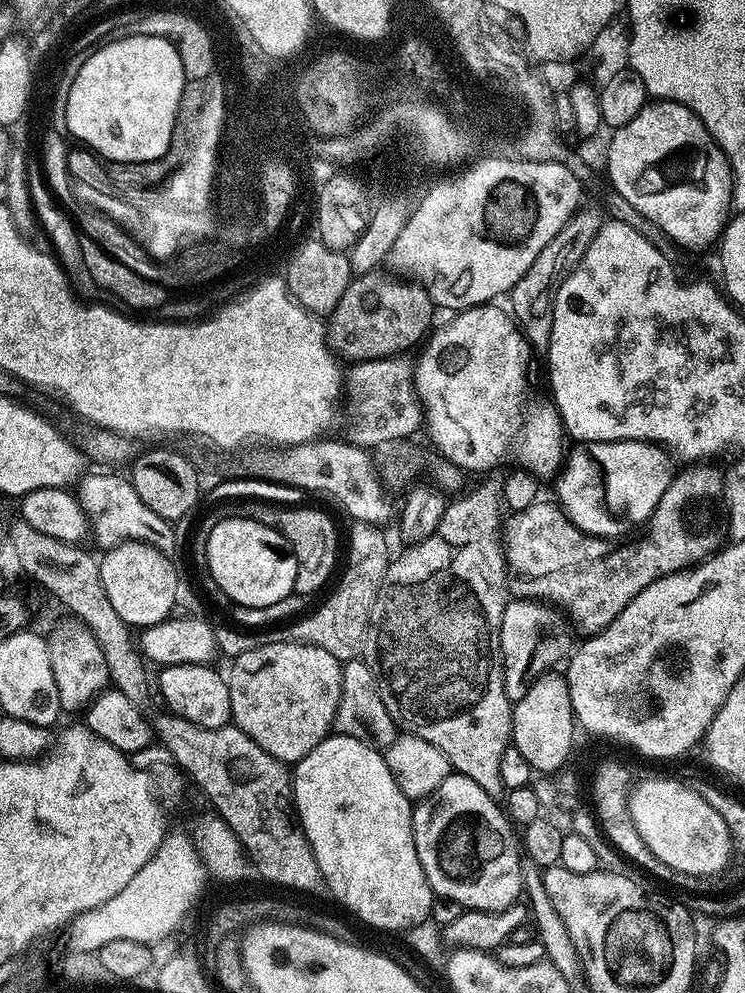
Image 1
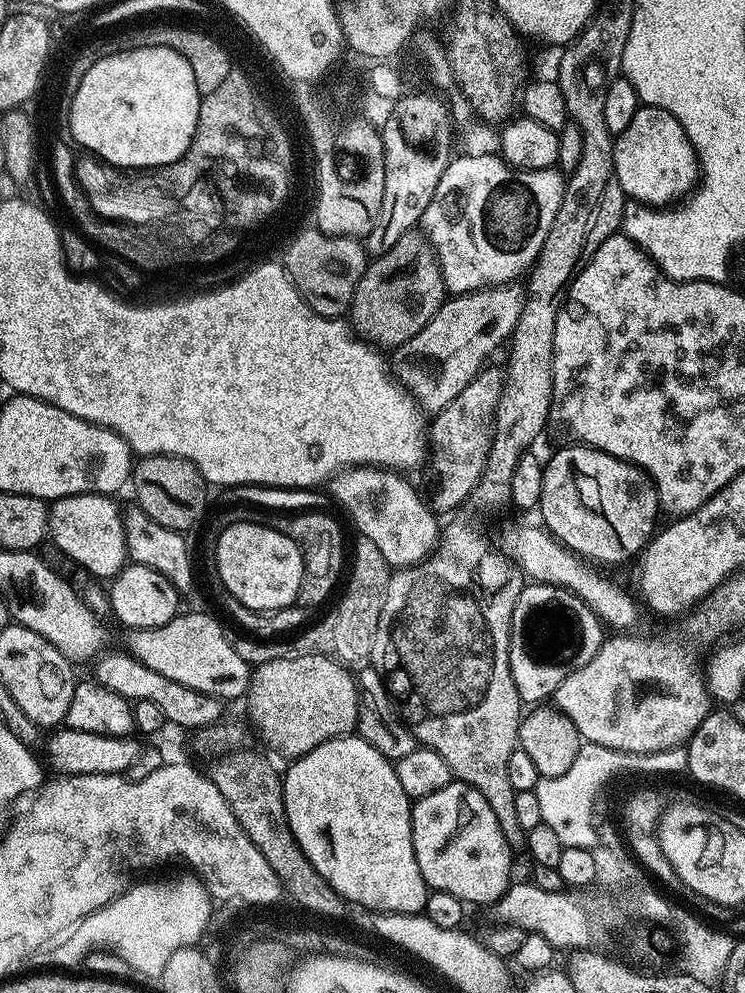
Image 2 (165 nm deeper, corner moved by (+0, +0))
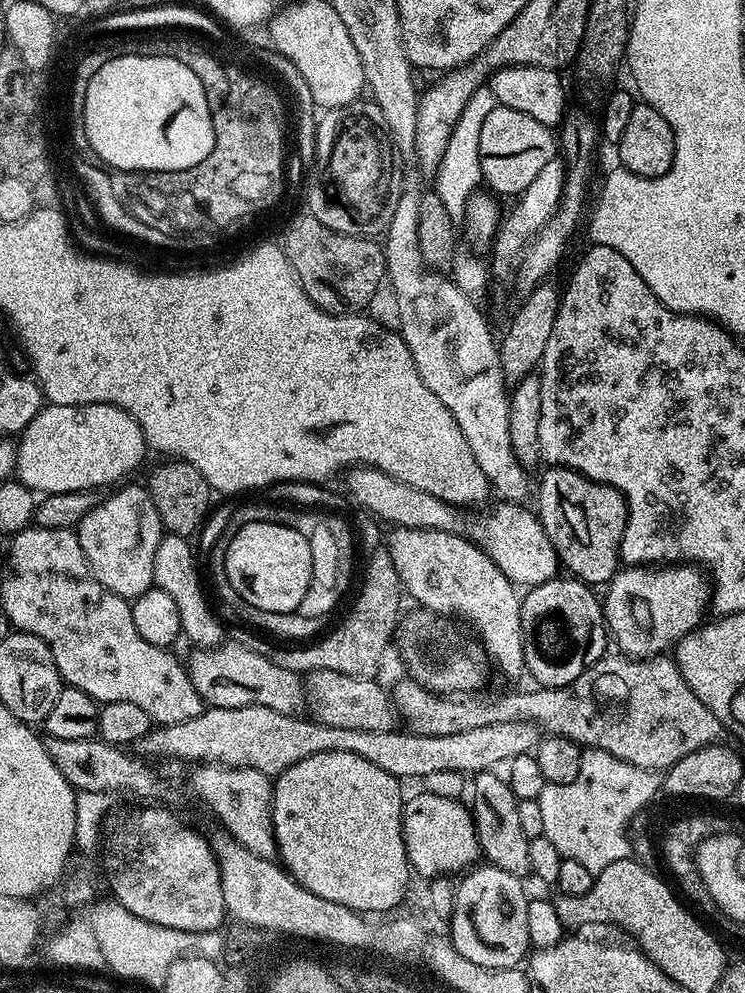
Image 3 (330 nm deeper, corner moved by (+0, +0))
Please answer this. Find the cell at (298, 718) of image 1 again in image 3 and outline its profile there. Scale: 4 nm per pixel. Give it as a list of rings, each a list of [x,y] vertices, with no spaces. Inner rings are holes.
[[[334,670],[307,673],[304,680],[306,708],[311,719],[330,727],[345,730],[390,731],[394,728],[394,709],[386,688],[375,679],[363,680],[357,676],[338,674]]]

